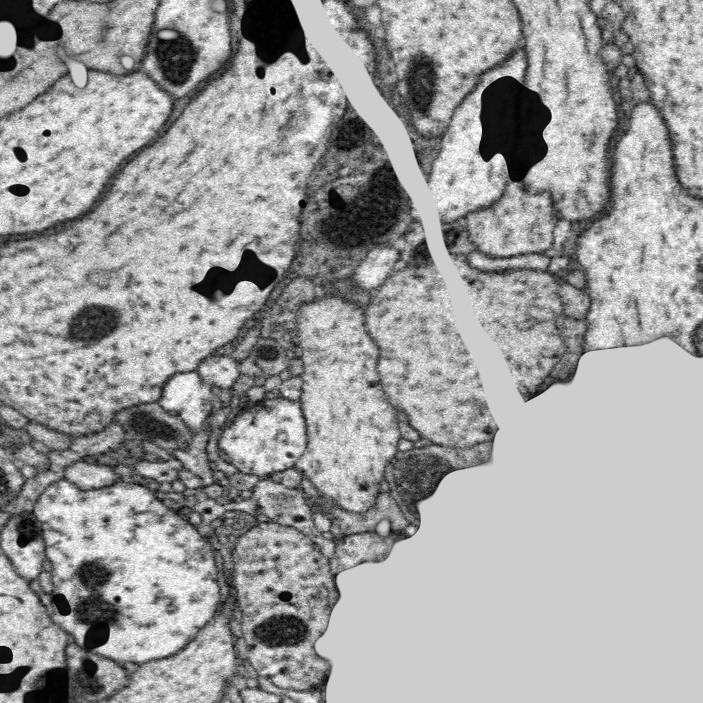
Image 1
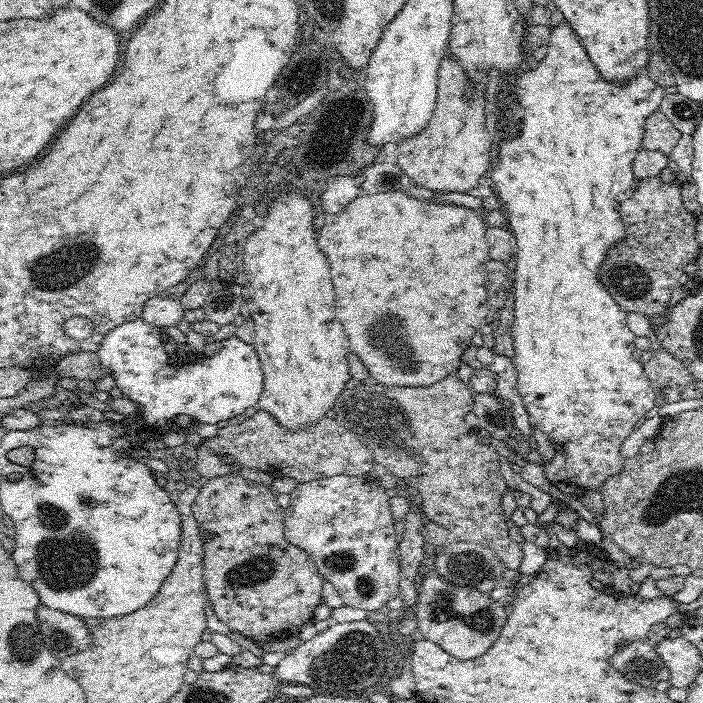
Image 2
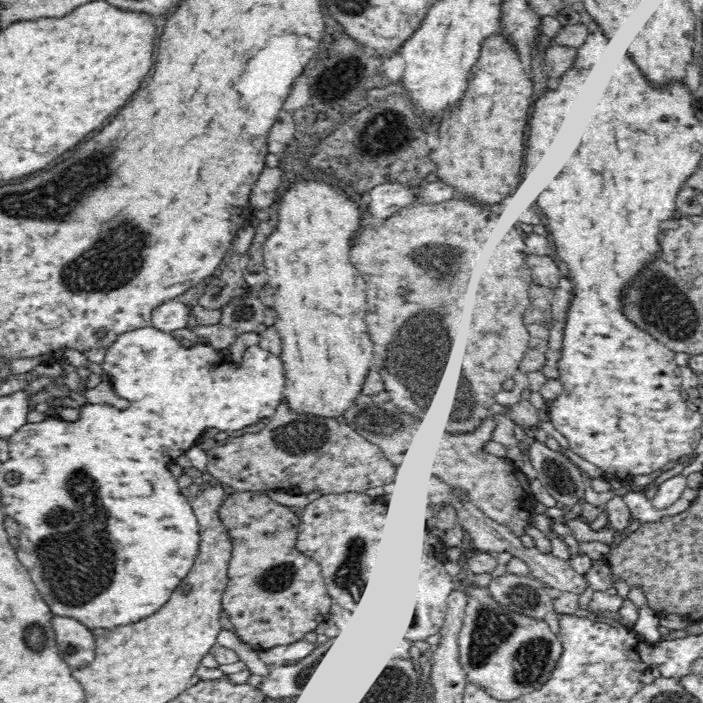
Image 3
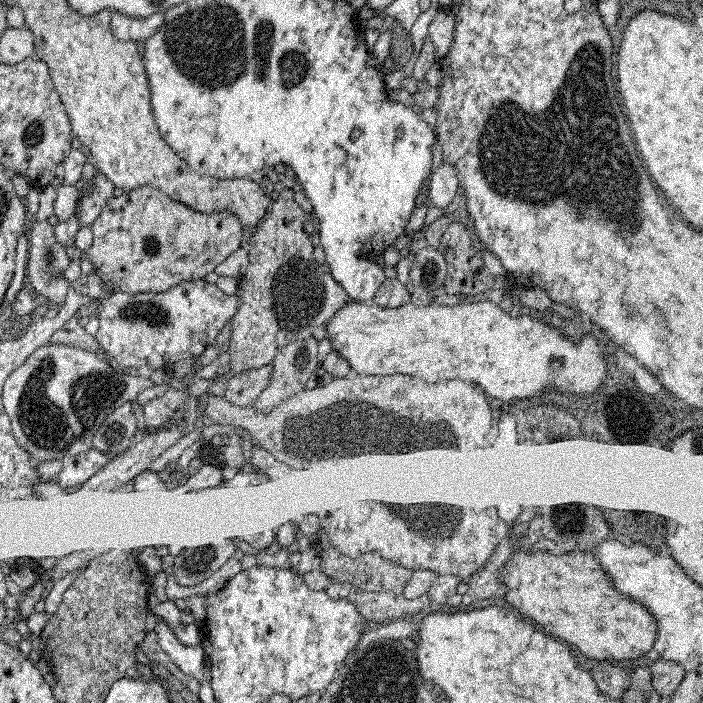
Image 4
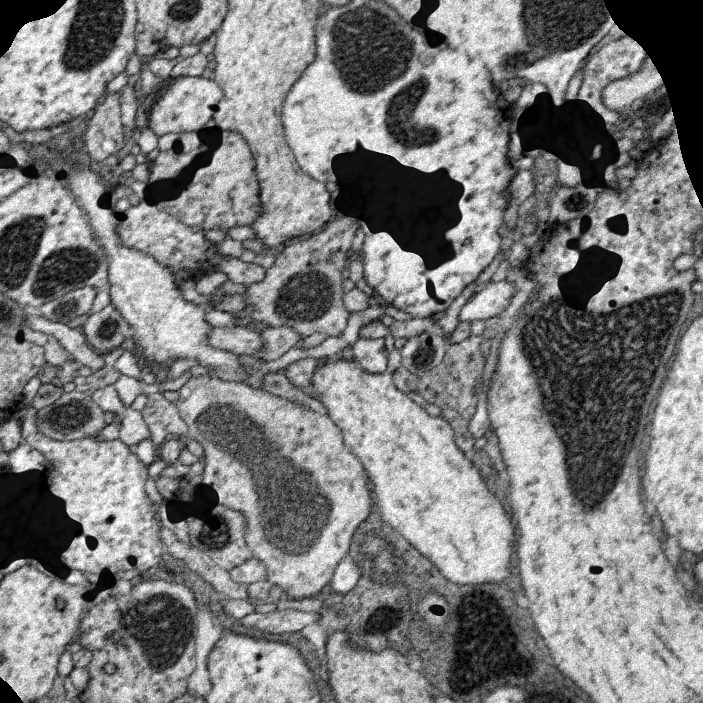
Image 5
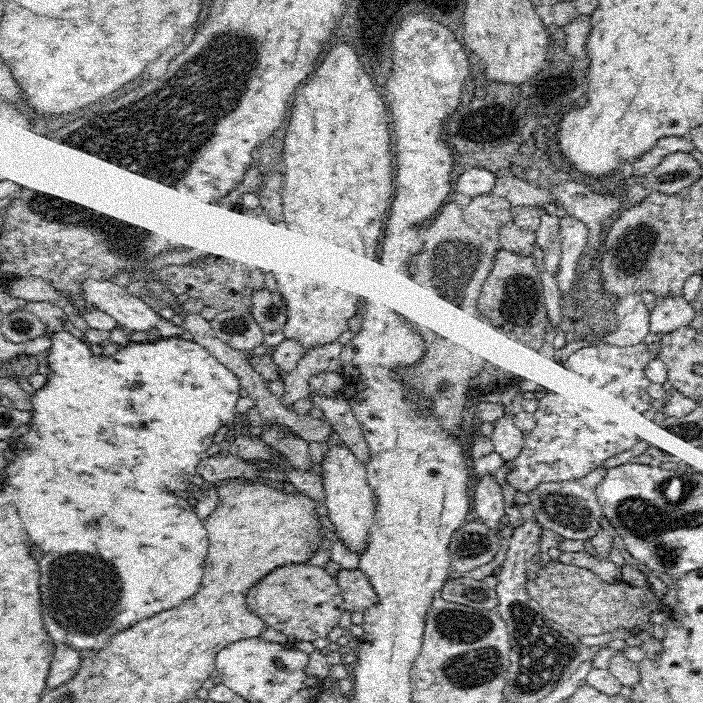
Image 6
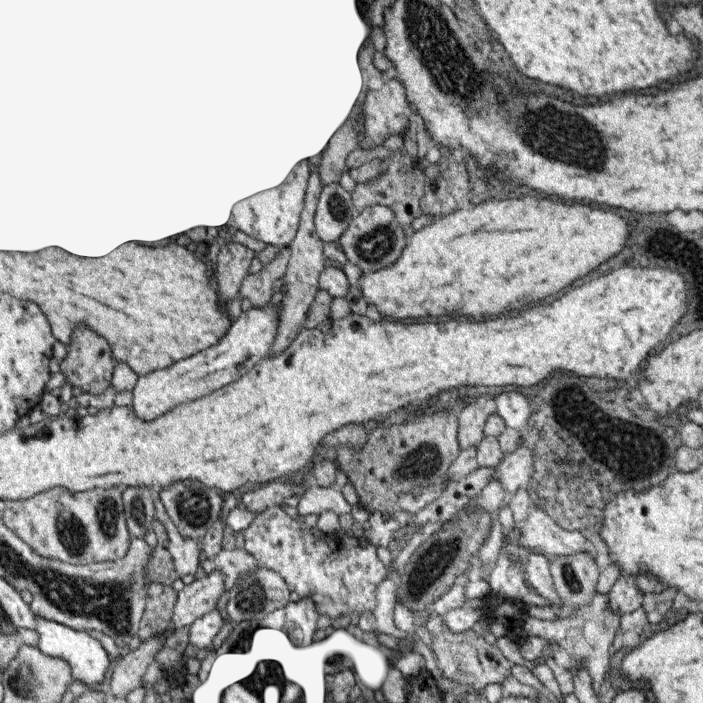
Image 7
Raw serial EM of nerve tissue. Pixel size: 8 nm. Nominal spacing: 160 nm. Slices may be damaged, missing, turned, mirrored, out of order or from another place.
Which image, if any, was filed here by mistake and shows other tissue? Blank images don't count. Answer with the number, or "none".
none

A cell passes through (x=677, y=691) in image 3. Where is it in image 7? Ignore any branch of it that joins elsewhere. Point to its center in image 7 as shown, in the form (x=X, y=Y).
(x=32, y=683)

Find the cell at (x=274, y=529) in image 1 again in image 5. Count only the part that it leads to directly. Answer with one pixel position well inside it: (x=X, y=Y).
(x=207, y=180)

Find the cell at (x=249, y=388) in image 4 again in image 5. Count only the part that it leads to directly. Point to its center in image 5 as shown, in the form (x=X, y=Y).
(x=238, y=341)

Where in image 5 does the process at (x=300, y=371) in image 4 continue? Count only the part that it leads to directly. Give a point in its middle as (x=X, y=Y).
(x=278, y=341)

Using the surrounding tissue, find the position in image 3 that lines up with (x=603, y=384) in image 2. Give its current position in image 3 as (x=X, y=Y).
(x=654, y=424)

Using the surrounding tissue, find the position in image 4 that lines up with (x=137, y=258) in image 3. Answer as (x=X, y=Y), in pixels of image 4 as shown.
(x=502, y=173)

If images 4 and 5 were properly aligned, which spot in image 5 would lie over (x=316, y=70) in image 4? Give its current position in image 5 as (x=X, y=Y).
(x=442, y=144)

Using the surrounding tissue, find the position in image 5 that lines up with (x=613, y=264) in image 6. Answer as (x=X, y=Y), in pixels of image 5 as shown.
(x=173, y=613)

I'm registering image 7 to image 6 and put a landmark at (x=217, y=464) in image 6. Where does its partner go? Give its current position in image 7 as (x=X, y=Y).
(x=198, y=239)

